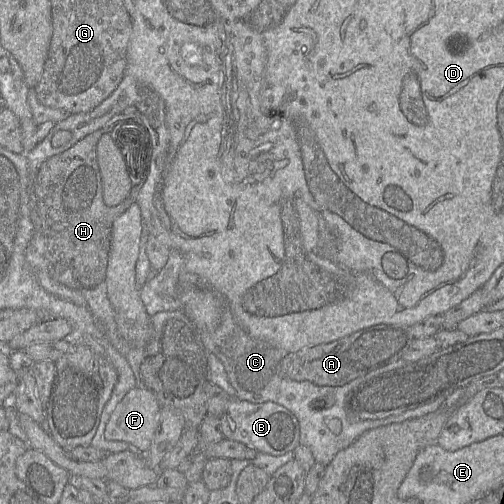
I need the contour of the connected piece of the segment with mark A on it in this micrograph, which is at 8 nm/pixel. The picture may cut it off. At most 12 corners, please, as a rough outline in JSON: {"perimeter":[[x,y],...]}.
{"perimeter":[[442,315],[287,353],[295,381],[343,386],[434,336]]}

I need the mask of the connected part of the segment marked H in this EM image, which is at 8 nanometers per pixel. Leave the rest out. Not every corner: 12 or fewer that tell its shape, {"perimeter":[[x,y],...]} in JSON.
{"perimeter":[[96,130],[42,163],[45,258],[81,287],[105,281],[114,220]]}

